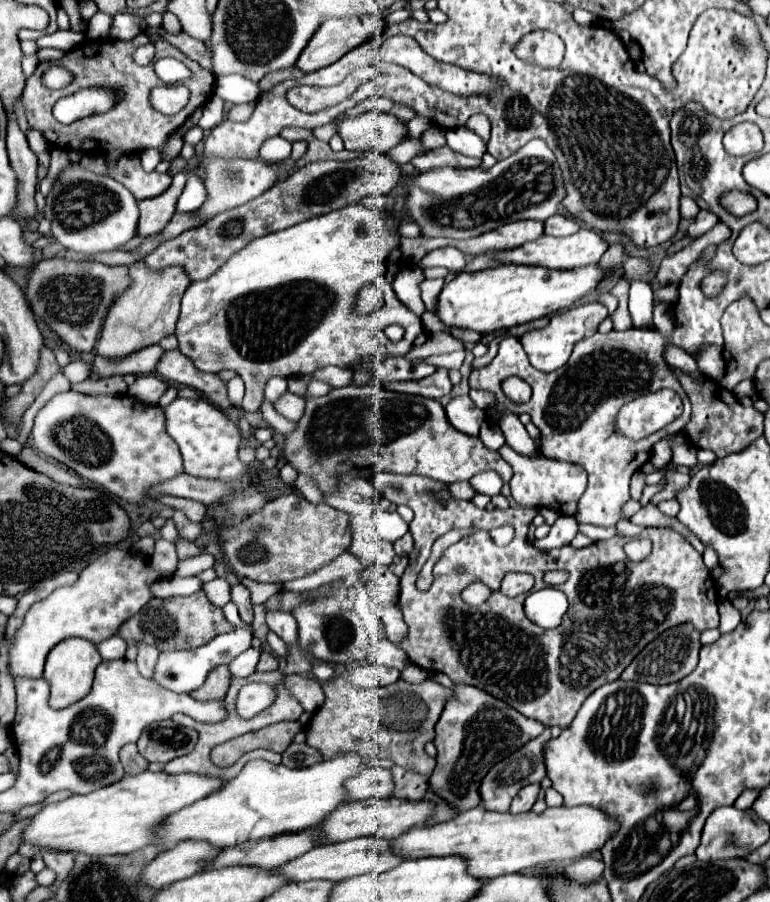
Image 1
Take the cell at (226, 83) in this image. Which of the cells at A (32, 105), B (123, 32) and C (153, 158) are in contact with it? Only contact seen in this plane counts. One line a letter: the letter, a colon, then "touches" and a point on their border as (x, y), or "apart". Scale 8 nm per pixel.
A: touches (214, 84)
B: apart
C: apart

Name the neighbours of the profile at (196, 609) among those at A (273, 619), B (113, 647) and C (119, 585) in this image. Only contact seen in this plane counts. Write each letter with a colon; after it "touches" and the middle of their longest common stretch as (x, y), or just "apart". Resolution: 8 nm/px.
A: apart
B: touches (122, 638)
C: touches (134, 615)

